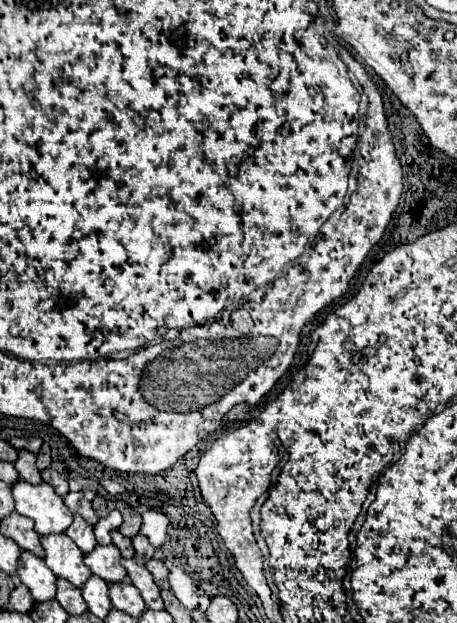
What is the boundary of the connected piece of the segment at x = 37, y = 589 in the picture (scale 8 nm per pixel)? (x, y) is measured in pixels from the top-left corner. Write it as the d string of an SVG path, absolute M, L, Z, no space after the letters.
M22 550L16 574L18 574L18 580L24 586L28 586L28 590L30 590L30 594L36 602L54 598L54 594L56 594L56 576L44 564L42 558L34 556L28 550Z

